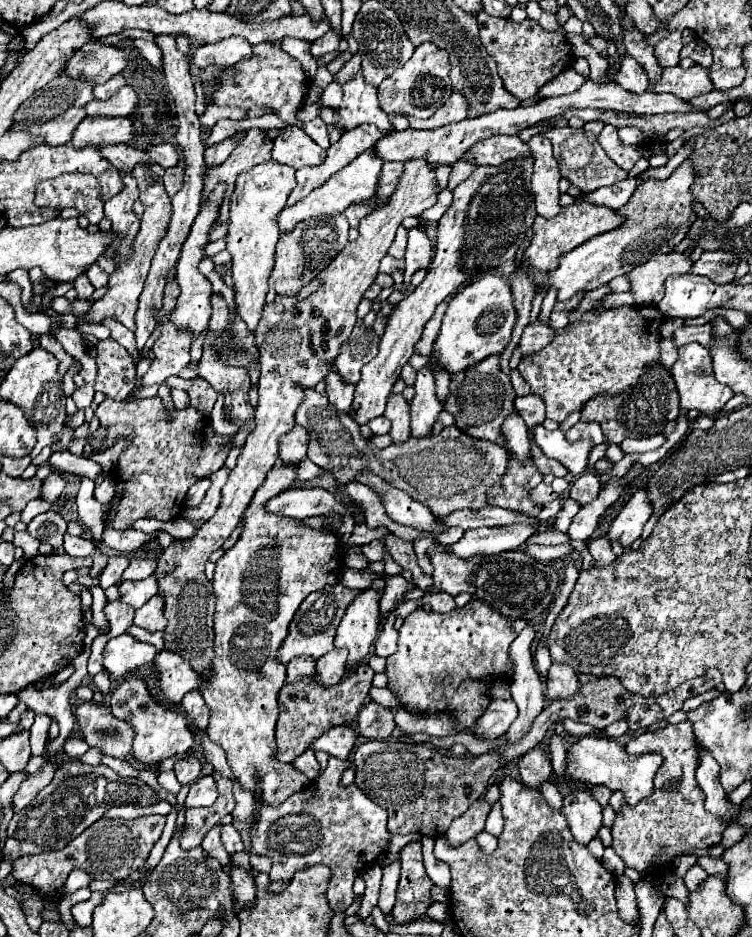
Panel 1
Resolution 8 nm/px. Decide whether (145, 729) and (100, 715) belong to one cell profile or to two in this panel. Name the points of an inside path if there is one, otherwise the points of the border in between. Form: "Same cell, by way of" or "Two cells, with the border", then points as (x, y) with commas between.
Two cells, with the border (110, 710), (116, 718), (130, 723), (135, 730), (133, 741), (134, 758), (145, 763), (159, 764)

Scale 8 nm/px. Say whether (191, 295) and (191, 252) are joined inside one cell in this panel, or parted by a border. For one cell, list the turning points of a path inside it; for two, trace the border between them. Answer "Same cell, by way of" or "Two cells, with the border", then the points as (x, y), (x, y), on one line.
Same cell, by way of (189, 286)

